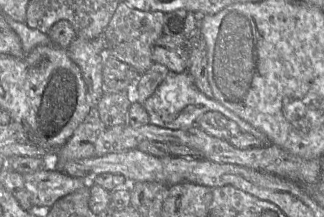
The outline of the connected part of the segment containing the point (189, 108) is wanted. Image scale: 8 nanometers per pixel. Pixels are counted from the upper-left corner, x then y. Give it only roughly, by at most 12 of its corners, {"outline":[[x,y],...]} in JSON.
{"outline":[[169,71],[142,104],[149,123],[188,129],[208,111],[222,113],[263,145],[267,136],[184,72]]}

